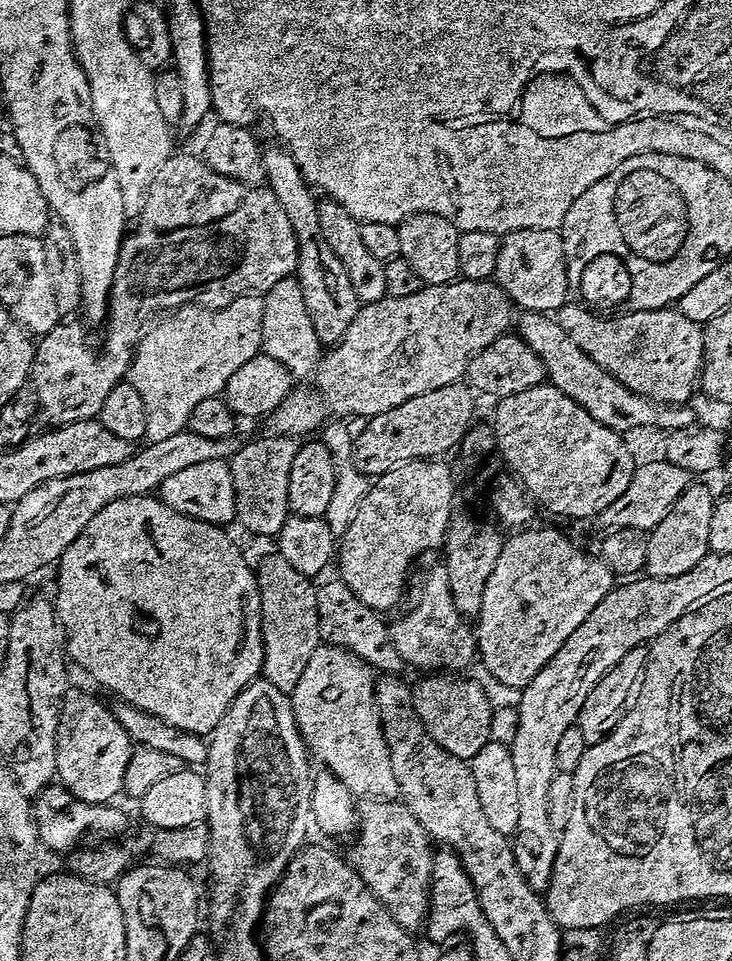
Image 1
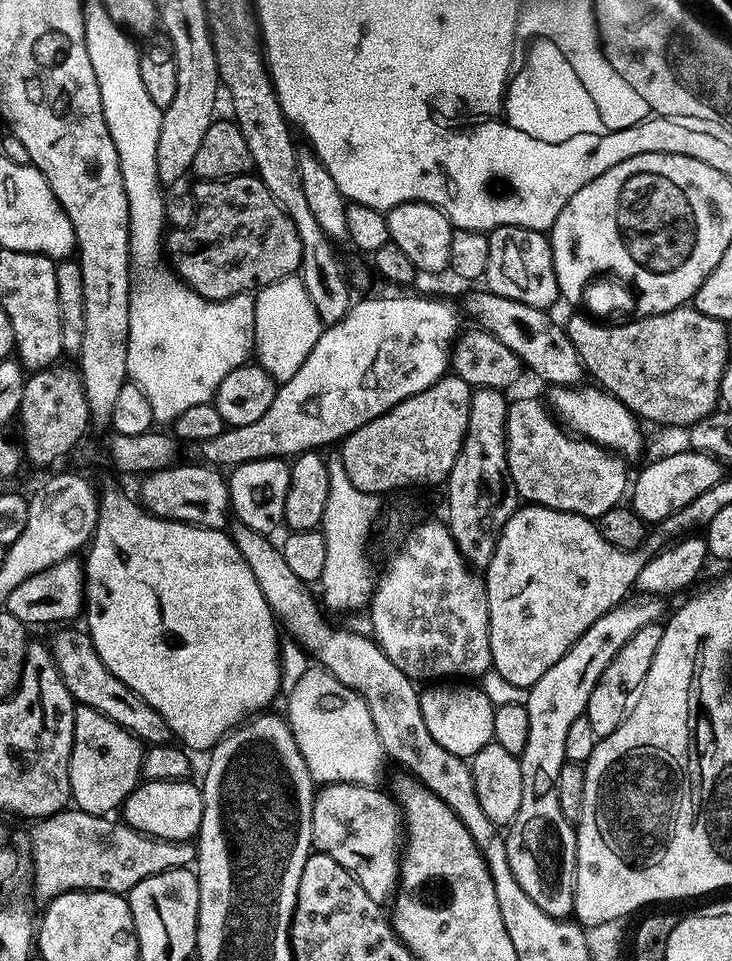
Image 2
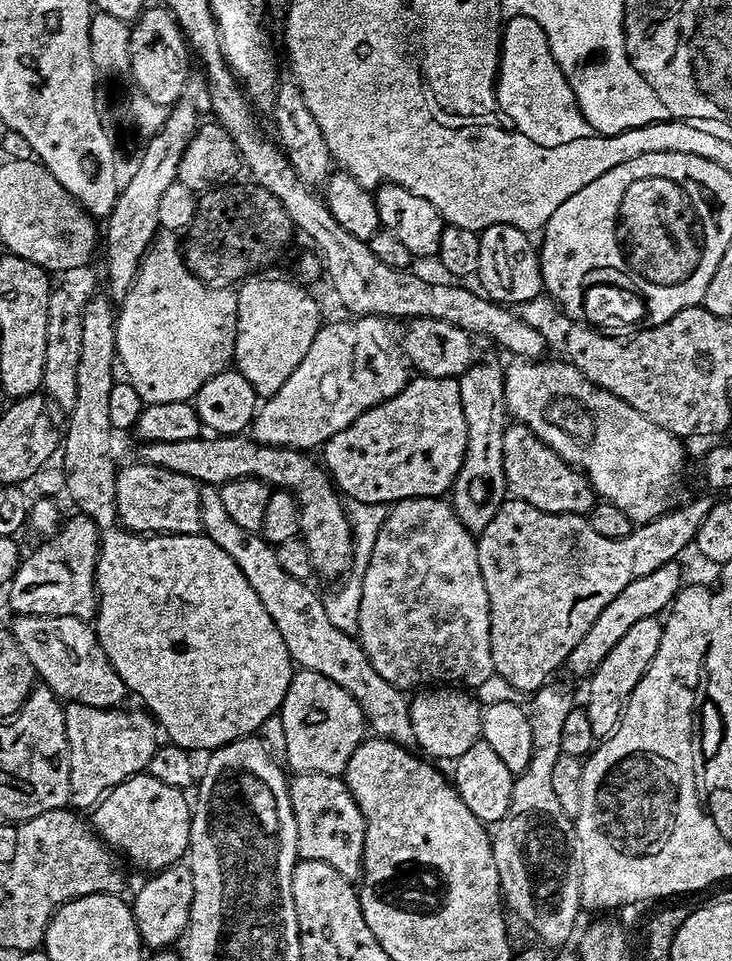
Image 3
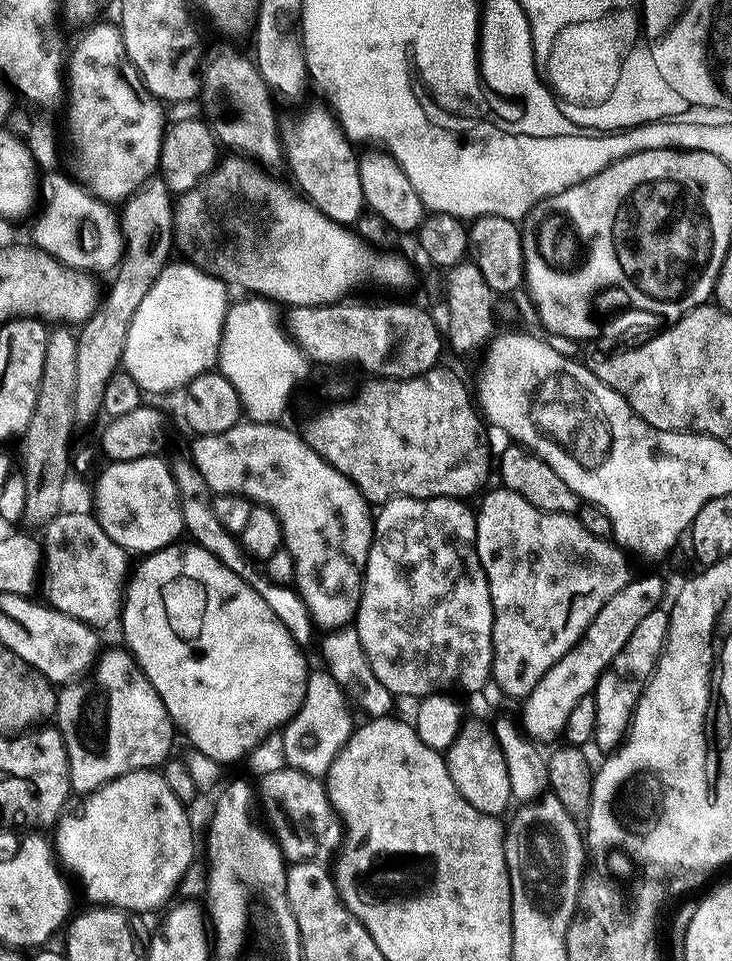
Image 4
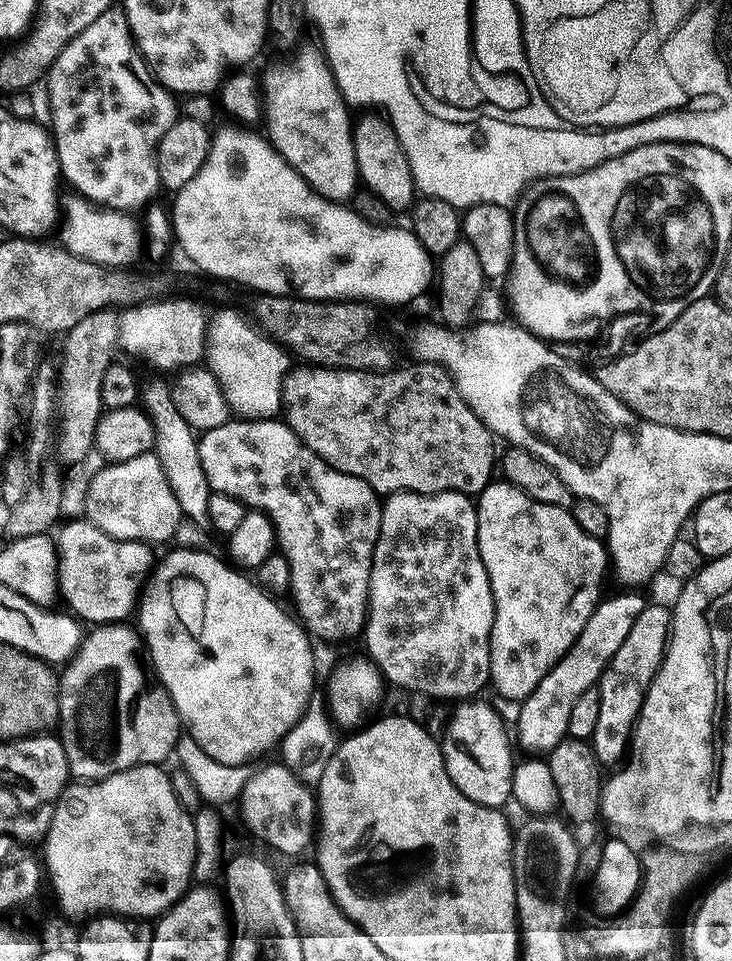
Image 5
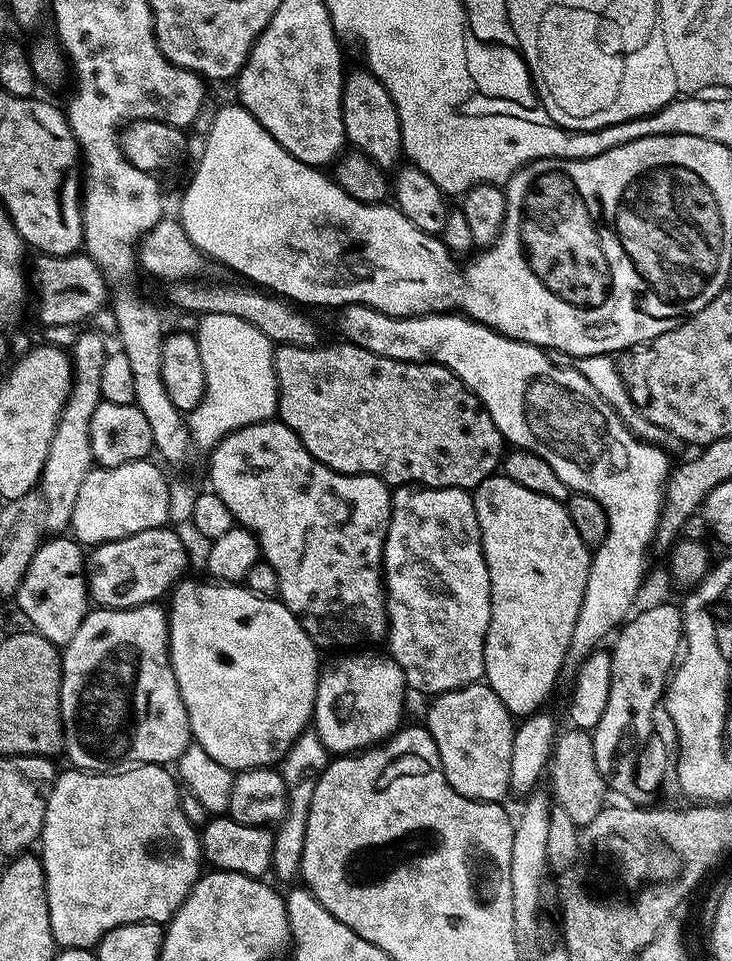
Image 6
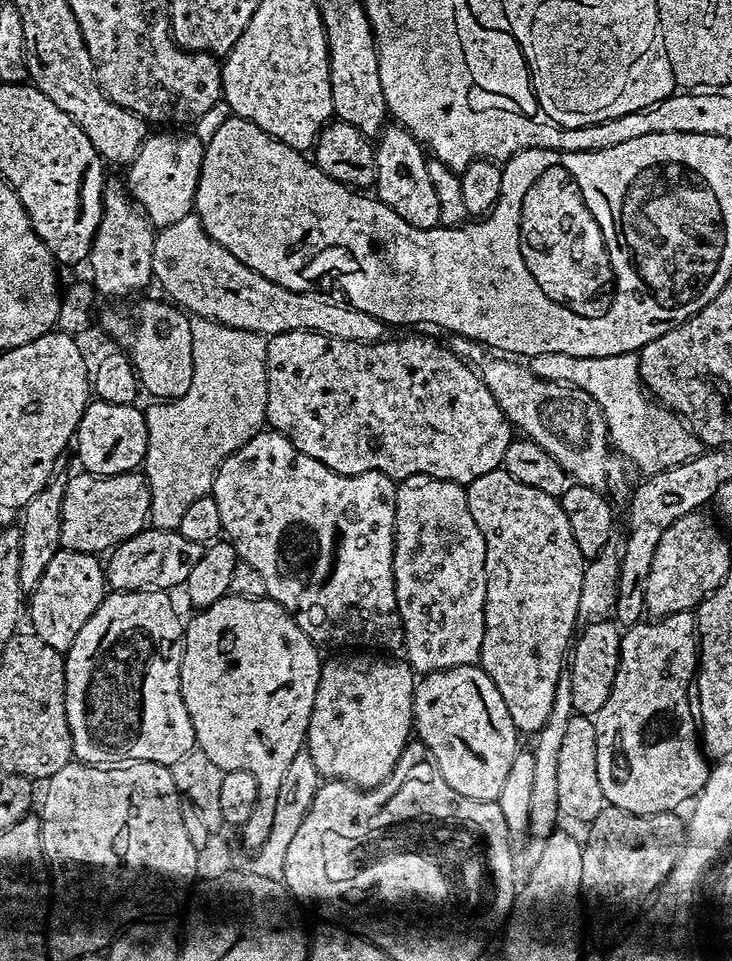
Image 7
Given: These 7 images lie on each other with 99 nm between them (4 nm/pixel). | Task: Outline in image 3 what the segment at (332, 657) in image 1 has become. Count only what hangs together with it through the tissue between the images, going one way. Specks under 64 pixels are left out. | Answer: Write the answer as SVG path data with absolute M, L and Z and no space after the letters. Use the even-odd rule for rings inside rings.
M300 670L292 677L292 684L288 687L288 694L284 699L284 706L278 713L278 721L284 727L284 752L288 755L287 767L293 773L321 772L331 776L340 776L350 762L354 750L366 736L366 721L364 711L360 709L359 702L354 699L342 686L330 682L317 672Z

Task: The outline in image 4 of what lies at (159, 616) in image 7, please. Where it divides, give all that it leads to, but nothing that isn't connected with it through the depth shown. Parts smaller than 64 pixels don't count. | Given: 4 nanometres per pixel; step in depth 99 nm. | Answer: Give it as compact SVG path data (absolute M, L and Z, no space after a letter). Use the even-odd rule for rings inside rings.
M123 647L120 648L112 648L105 656L103 653L99 657L96 678L100 689L93 694L92 700L84 700L83 690L76 688L80 686L61 687L56 697L54 724L64 735L68 777L72 783L72 792L76 794L97 792L103 784L109 784L111 780L117 780L127 772L137 772L139 768L159 769L173 755L174 725L170 714L154 686L145 678L144 671Z

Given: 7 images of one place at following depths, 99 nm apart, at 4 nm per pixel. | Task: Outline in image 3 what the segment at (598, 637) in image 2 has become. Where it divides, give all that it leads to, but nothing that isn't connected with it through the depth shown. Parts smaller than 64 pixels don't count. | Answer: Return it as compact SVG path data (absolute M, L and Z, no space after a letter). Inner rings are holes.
M545 686L539 688L535 694L531 697L532 708L530 704L530 711L528 712L528 717L530 718L530 726L532 727L532 733L534 734L534 754L530 760L530 766L526 768L524 772L519 773L515 777L514 783L512 785L512 801L510 802L510 810L501 819L500 823L495 825L494 835L492 836L492 849L494 850L494 862L498 864L498 874L500 875L500 891L506 897L507 903L533 928L535 935L539 937L540 940L544 939L546 936L552 936L552 940L561 940L564 945L567 945L569 941L573 939L574 934L568 931L568 924L571 924L574 928L578 924L578 914L582 912L582 905L580 902L580 886L579 883L572 882L572 884L564 884L564 879L568 876L568 871L575 869L578 864L577 857L574 855L573 840L574 840L574 828L570 823L570 817L564 813L562 810L562 805L558 803L558 797L554 795L554 764L558 762L560 757L562 746L562 726L566 723L566 716L570 714L570 710L574 707L574 700L572 696L564 688L552 688L553 686Z

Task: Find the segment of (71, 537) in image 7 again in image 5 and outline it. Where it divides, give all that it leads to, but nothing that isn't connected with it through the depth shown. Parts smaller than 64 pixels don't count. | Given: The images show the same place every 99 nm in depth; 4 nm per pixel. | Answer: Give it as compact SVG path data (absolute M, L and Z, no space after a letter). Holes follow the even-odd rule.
M147 452L121 464L112 462L104 467L108 468L93 474L84 496L83 515L98 526L98 530L119 540L142 540L153 546L159 546L179 530L182 513L178 498L174 498L174 490L170 490L170 482L166 482L166 474L162 474L155 454Z

